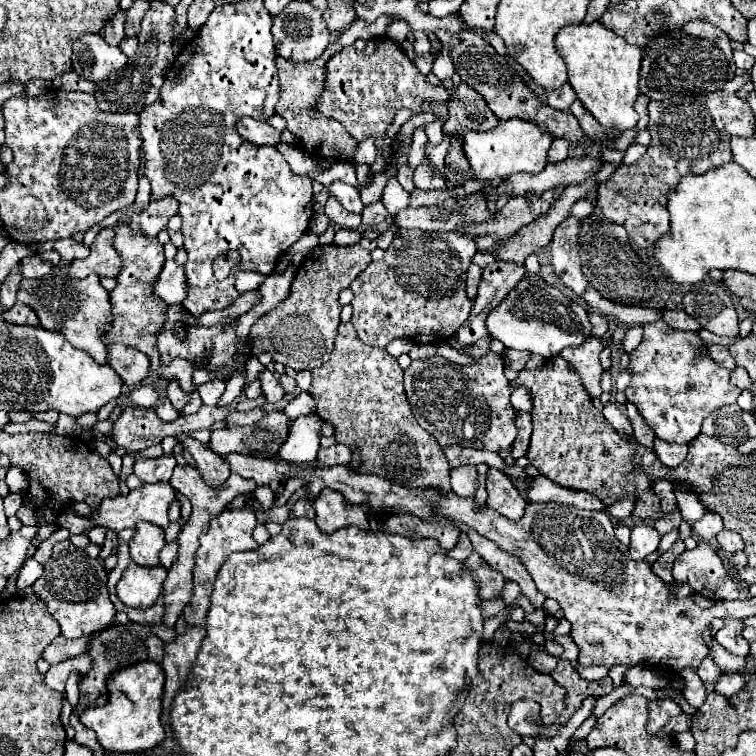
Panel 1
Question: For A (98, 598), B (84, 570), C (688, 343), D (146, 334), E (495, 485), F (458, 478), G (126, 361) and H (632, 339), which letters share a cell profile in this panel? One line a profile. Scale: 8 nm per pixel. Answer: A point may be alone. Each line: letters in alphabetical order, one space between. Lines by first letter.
A B
C
D
E
F
G
H

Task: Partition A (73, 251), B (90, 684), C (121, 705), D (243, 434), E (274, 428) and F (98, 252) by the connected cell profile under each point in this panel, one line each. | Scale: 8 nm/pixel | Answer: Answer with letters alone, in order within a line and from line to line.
A
B
C
D E
F

